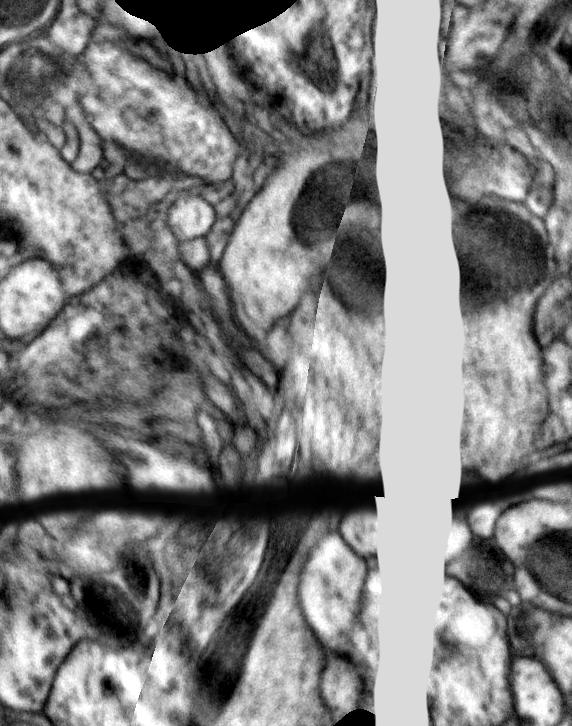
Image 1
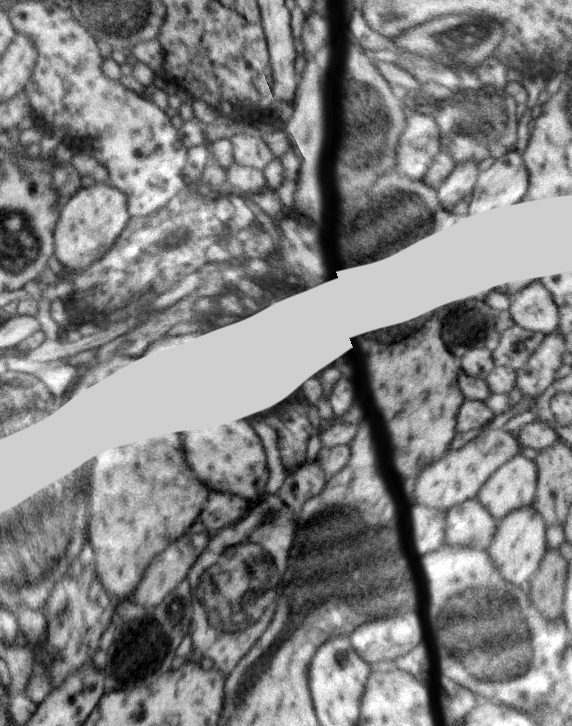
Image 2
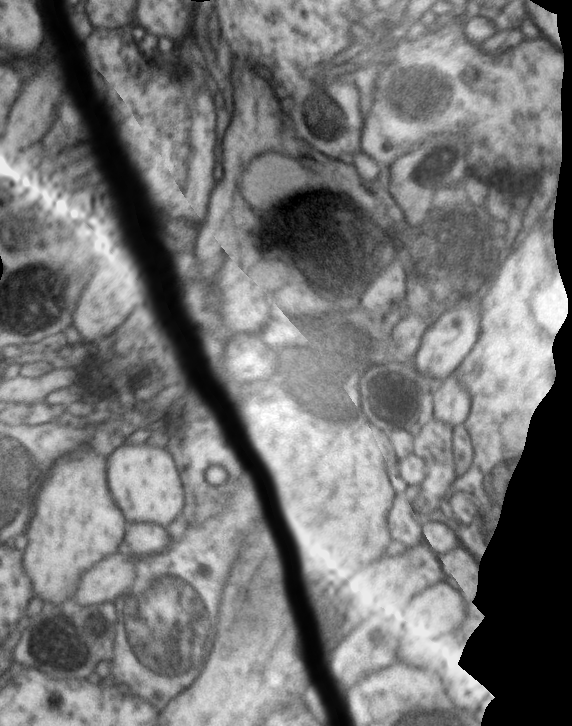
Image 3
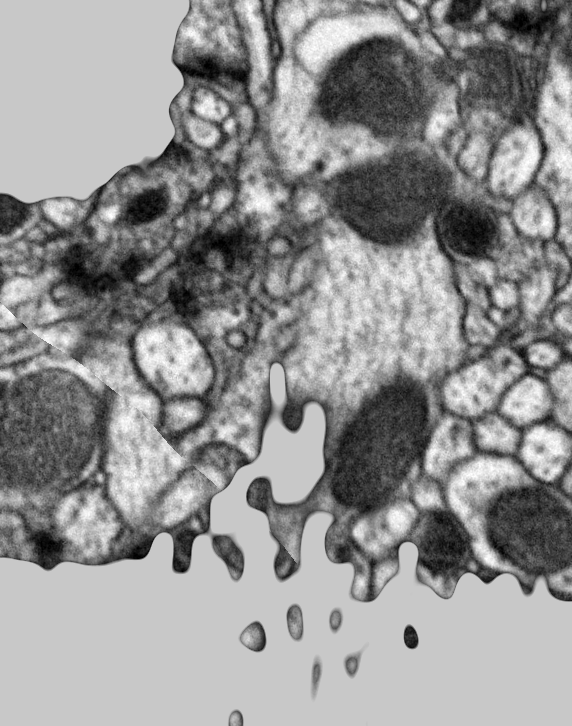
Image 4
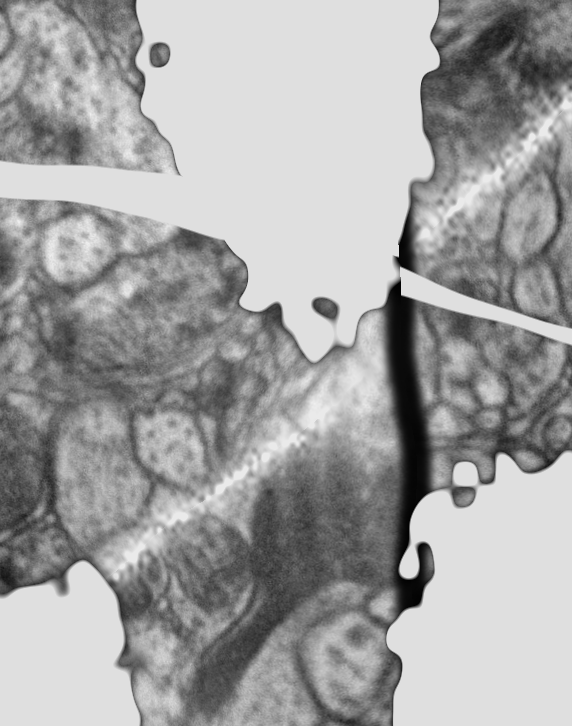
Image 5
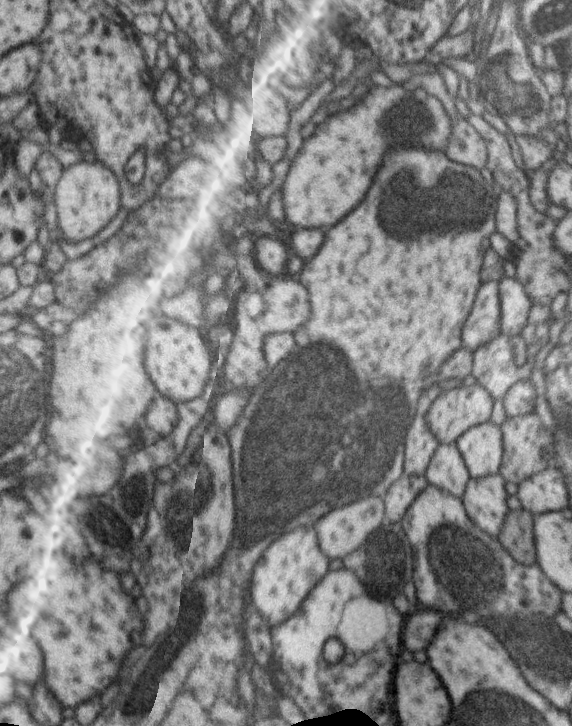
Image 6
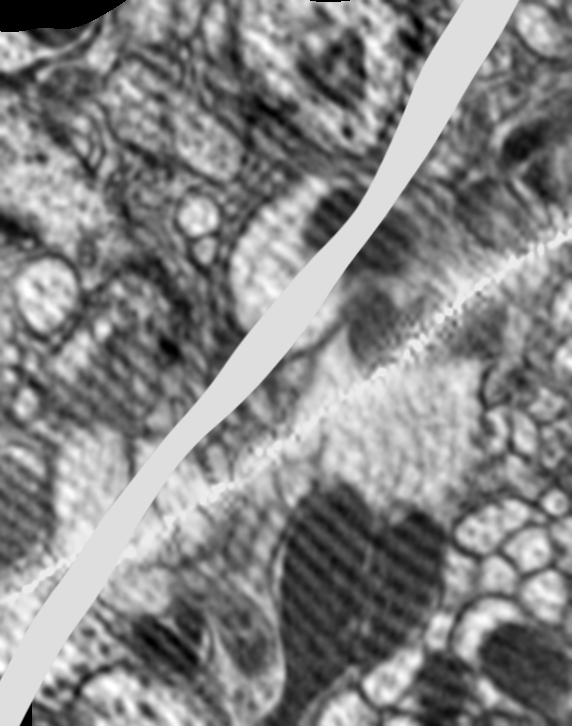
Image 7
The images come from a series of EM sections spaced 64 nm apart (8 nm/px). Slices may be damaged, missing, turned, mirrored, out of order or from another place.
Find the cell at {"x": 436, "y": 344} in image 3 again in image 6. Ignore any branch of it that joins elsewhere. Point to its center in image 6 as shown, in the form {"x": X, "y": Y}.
{"x": 567, "y": 189}

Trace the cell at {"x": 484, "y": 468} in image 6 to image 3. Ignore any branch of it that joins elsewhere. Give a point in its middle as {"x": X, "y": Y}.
{"x": 441, "y": 611}

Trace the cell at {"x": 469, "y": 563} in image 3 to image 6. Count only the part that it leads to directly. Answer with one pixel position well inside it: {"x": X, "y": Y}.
{"x": 528, "y": 449}

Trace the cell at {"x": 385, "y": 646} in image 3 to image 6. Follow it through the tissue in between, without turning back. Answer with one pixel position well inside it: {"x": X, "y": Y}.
{"x": 420, "y": 446}

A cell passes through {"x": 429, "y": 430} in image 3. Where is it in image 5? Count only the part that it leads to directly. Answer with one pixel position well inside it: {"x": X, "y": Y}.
{"x": 511, "y": 345}

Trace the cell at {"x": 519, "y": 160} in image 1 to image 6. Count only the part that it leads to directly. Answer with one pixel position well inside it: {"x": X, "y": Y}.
{"x": 467, "y": 146}

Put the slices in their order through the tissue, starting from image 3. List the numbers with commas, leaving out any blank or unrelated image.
3, 4, 2, 5, 1, 7, 6

